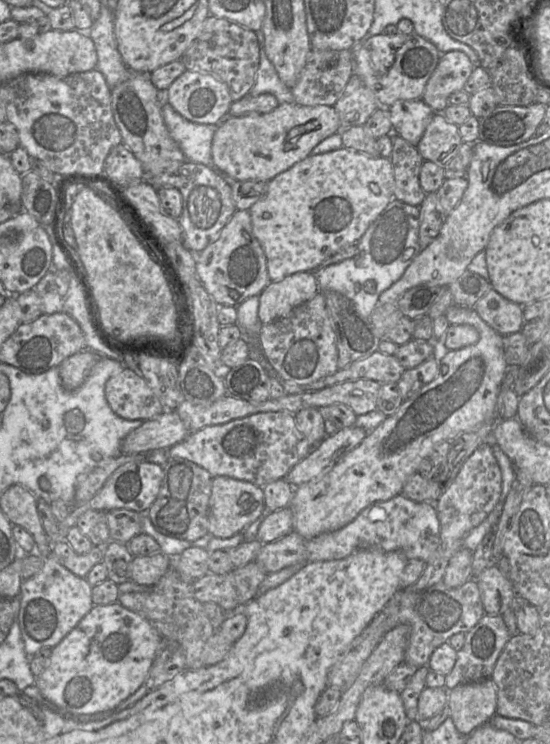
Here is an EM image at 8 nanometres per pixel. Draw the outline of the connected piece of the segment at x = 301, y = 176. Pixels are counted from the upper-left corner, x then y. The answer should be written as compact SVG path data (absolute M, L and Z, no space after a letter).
M341 147L337 150L324 152L316 155L308 155L303 160L295 163L286 171L278 174L268 182L268 189L264 197L254 203L250 209L253 234L258 240L267 261L267 271L270 281L278 281L284 277L300 271L312 271L325 259L337 253L341 248L359 241L367 228L383 212L386 206L394 199L394 172L391 160L382 156L372 156L370 154Z

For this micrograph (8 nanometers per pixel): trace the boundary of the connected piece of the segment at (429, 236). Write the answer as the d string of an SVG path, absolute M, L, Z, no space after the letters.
M436 192L426 194L419 206L419 245L421 250L426 248L438 235L441 226L446 219L438 195Z

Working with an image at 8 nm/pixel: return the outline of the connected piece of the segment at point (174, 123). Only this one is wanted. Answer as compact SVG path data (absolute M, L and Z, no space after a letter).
M166 94L161 109L166 127L187 161L205 165L229 185L237 181L221 171L212 159L212 139L219 124L199 124L185 119L168 103Z

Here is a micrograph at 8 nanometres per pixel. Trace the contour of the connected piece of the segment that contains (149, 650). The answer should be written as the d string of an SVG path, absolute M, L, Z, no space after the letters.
M119 602L94 605L67 636L52 648L49 662L36 677L42 696L56 706L77 714L95 714L115 708L144 684L161 636L148 621Z

